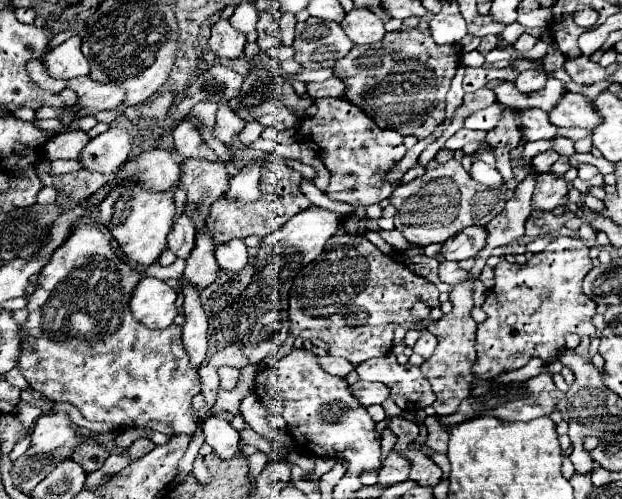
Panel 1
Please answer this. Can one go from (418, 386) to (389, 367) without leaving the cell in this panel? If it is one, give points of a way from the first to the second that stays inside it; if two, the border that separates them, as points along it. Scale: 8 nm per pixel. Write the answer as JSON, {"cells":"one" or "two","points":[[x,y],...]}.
{"cells":"one","points":[[414,384]]}

